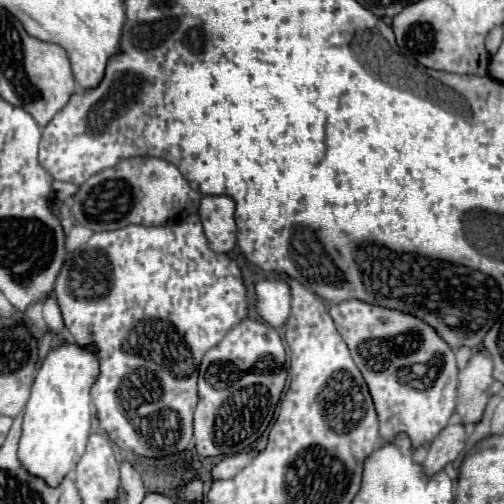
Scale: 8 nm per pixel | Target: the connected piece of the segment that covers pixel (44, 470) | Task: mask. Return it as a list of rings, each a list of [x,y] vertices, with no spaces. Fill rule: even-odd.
[[[62,342],[52,348],[38,368],[38,374],[32,384],[32,396],[24,408],[22,438],[18,446],[18,458],[30,474],[46,478],[50,486],[74,472],[74,466],[86,450],[86,442],[92,426],[92,408],[90,408],[90,388],[100,374],[98,348],[96,344],[80,346],[74,342]]]

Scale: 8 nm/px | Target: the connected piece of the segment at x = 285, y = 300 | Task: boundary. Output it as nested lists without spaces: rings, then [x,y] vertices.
[[[260,280],[254,284],[256,310],[262,320],[274,328],[282,328],[290,316],[292,294],[284,280]]]

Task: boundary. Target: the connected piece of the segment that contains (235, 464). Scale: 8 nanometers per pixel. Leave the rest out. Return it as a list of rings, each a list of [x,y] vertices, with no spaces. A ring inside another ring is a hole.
[[[240,452],[234,456],[226,456],[222,458],[210,472],[212,480],[228,480],[234,478],[242,468],[246,468],[254,458],[254,452]]]

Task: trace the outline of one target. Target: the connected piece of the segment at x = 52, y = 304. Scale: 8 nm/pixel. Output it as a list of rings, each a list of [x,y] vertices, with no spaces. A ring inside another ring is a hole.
[[[50,294],[44,302],[44,320],[46,320],[46,326],[52,330],[52,332],[60,332],[64,328],[64,322],[62,322],[62,314],[60,314],[60,308],[56,304],[56,298],[54,294]]]

